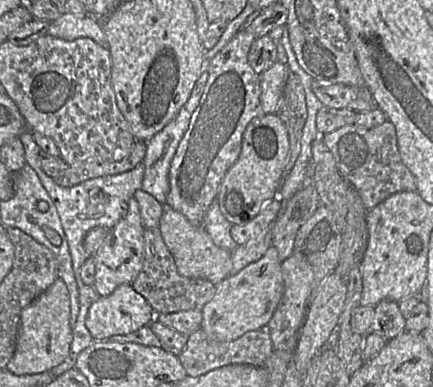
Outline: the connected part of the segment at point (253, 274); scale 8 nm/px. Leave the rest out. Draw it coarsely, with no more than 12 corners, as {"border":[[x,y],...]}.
{"border":[[271,245],[229,275],[201,328],[232,341],[268,324],[284,290]]}

